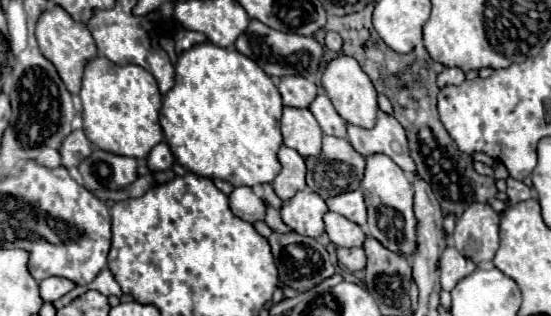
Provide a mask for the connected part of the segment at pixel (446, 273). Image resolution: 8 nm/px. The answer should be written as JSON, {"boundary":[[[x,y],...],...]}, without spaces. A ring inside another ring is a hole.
{"boundary":[[[447,246],[445,252],[441,254],[439,260],[439,272],[441,272],[441,288],[443,290],[453,290],[457,286],[459,280],[463,280],[465,276],[469,276],[477,266],[473,262],[469,262],[469,258],[461,256],[457,252],[455,246]]]}

